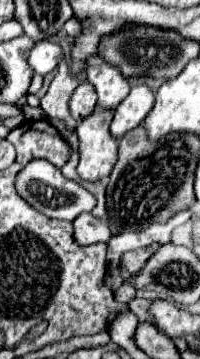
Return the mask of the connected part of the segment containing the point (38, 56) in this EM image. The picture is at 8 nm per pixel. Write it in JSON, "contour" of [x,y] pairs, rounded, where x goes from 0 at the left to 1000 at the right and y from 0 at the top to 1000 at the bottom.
{"contour":[[[215,111],[215,117],[185,117],[175,134],[155,139],[155,156],[145,156],[145,178],[155,189],[185,201],[185,206],[245,206],[255,195],[285,189],[285,178],[315,167],[315,139],[285,117],[255,117],[255,111]]]}

